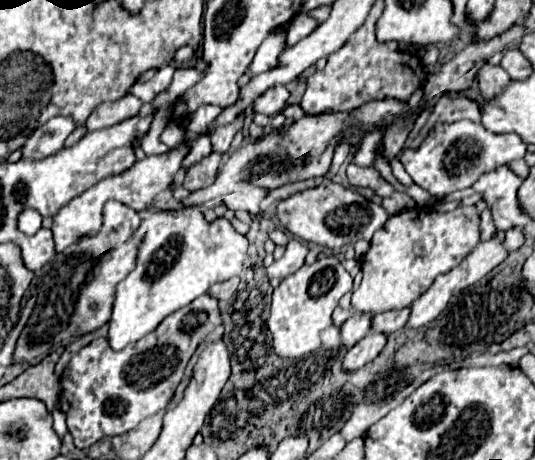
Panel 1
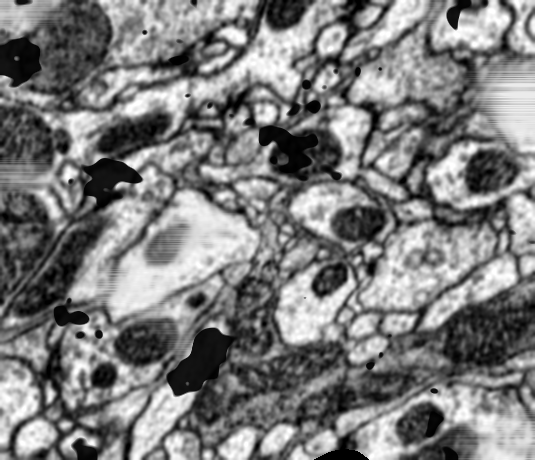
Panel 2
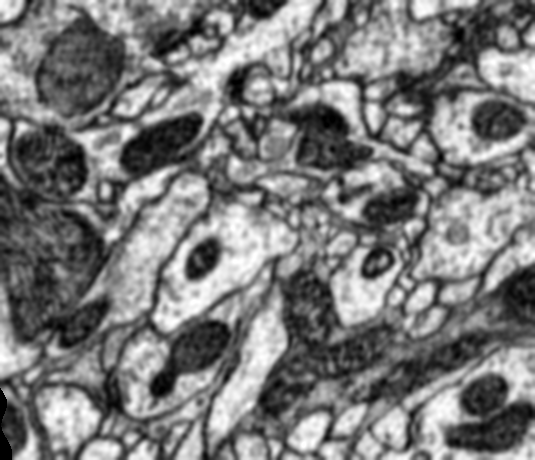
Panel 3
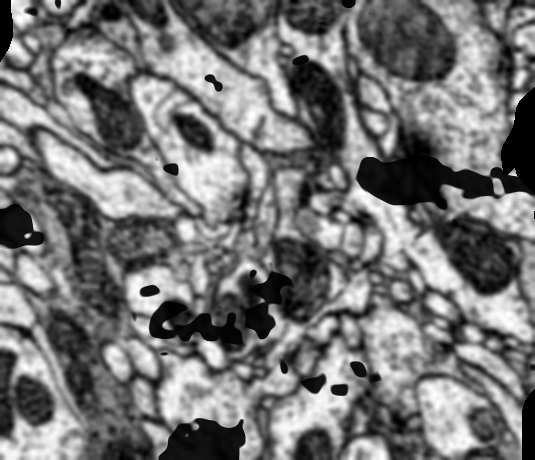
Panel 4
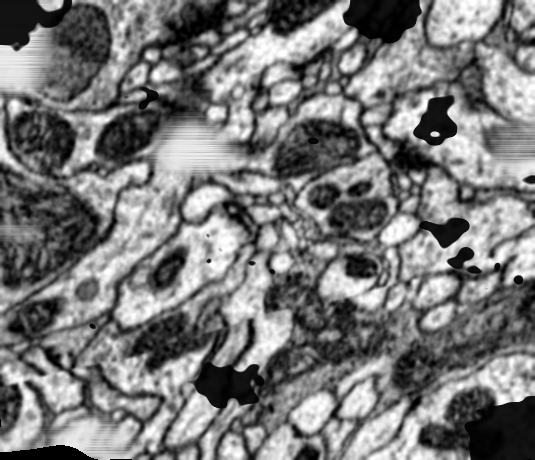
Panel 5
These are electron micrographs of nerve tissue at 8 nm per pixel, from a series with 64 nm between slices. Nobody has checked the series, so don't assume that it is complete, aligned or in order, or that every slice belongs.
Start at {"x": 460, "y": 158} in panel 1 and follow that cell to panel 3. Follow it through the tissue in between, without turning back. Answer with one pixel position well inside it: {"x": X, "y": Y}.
{"x": 471, "y": 128}

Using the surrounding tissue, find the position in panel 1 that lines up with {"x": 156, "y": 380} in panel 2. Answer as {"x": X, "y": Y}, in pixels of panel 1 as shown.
{"x": 162, "y": 405}

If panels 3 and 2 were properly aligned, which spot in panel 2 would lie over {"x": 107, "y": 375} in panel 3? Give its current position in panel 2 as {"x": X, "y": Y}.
{"x": 47, "y": 357}

